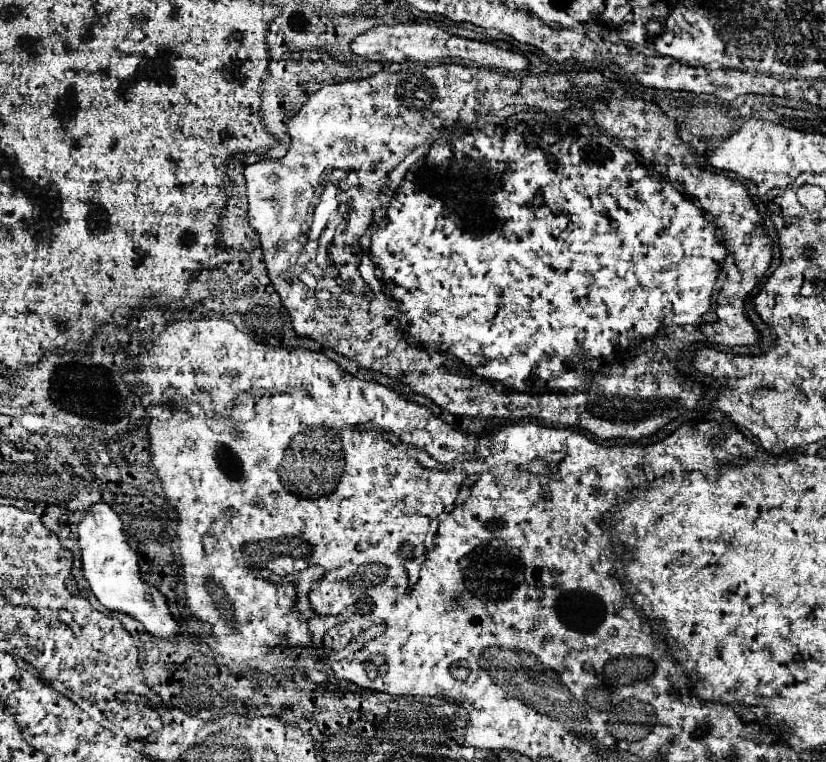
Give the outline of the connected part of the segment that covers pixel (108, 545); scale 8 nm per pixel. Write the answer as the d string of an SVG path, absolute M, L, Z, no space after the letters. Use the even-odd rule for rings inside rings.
M94 503L88 511L82 523L78 523L78 547L80 547L80 561L82 561L82 573L88 581L92 593L98 597L98 601L112 609L122 611L140 621L148 633L156 637L164 637L172 641L178 635L178 623L172 619L166 597L146 585L140 579L138 573L138 555L128 547L126 537L122 533L122 521L120 517L110 509L106 503Z

